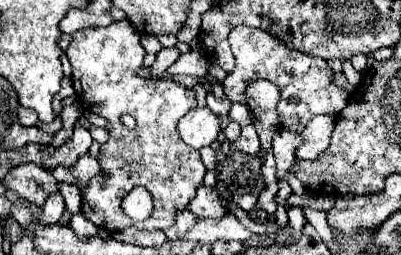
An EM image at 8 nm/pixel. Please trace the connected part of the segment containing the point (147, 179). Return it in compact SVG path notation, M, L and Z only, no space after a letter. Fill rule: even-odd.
M128 19L112 21L102 29L80 29L72 35L72 41L66 49L66 55L72 63L72 79L78 89L78 101L86 111L96 113L108 121L106 129L110 139L100 145L100 169L102 177L90 179L88 185L78 187L82 197L82 213L96 227L108 231L120 231L124 227L136 225L120 209L124 191L142 185L152 193L154 211L146 223L152 229L168 229L174 225L176 211L186 209L194 199L196 189L204 181L206 167L200 161L200 153L190 149L178 135L176 123L196 107L194 89L176 83L172 77L160 79L142 79L136 75L136 65L142 65L146 55L140 45L140 33L130 25ZM106 35L118 35L122 43L108 43ZM128 113L136 119L136 129L122 125L120 117Z

